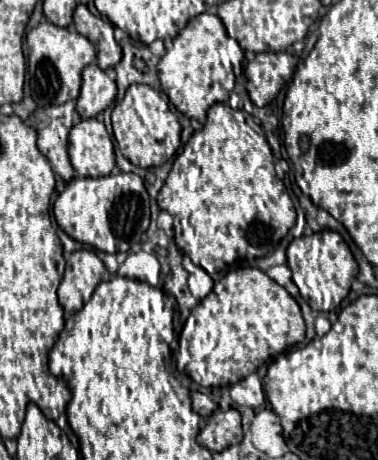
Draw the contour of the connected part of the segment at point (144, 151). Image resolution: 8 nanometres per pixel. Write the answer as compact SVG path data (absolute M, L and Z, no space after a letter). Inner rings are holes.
M131 85L123 101L115 105L111 121L113 121L113 135L121 153L137 167L149 169L155 165L163 165L177 153L181 145L179 139L181 125L175 113L171 111L169 103L163 101L159 91L155 91L151 85Z

